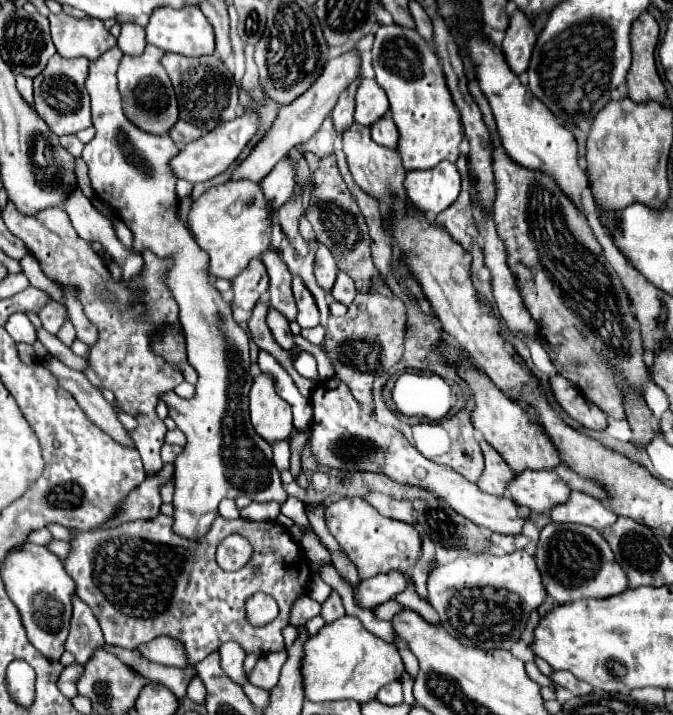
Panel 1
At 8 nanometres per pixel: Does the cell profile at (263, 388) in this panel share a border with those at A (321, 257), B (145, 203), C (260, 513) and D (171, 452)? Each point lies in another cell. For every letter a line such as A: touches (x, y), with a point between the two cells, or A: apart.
A: apart
B: touches (250, 419)
C: apart
D: apart

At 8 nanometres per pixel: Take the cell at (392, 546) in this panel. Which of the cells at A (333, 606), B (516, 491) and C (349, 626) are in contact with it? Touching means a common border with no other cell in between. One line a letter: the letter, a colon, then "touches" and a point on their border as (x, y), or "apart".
A: apart
B: apart
C: apart

